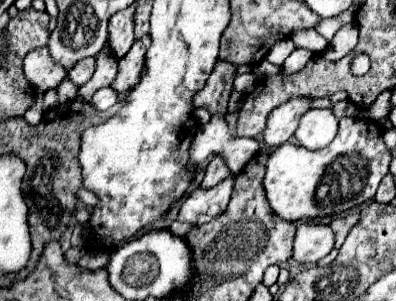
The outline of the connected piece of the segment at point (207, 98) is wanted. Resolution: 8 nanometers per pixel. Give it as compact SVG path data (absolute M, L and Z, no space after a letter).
M218 60L206 86L192 98L192 107L206 106L210 112L226 112L228 96L234 90L232 82L236 78L236 68L236 64L226 64L226 60Z

